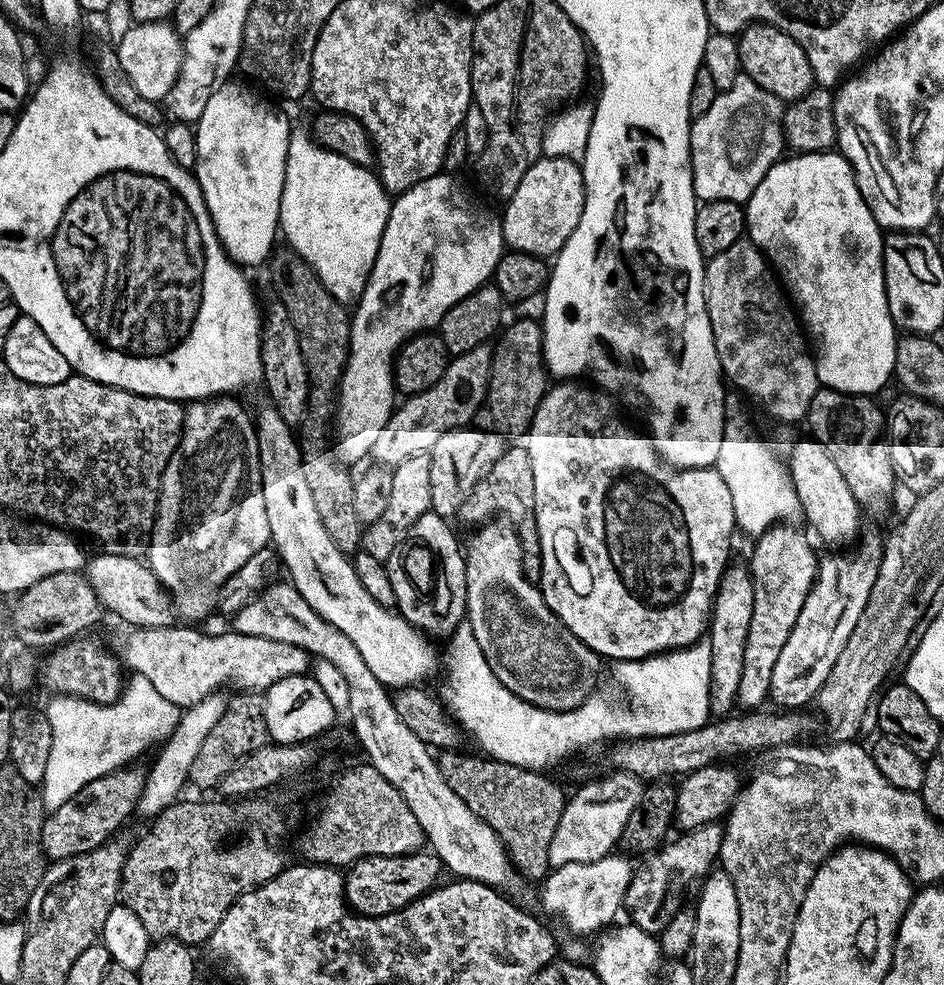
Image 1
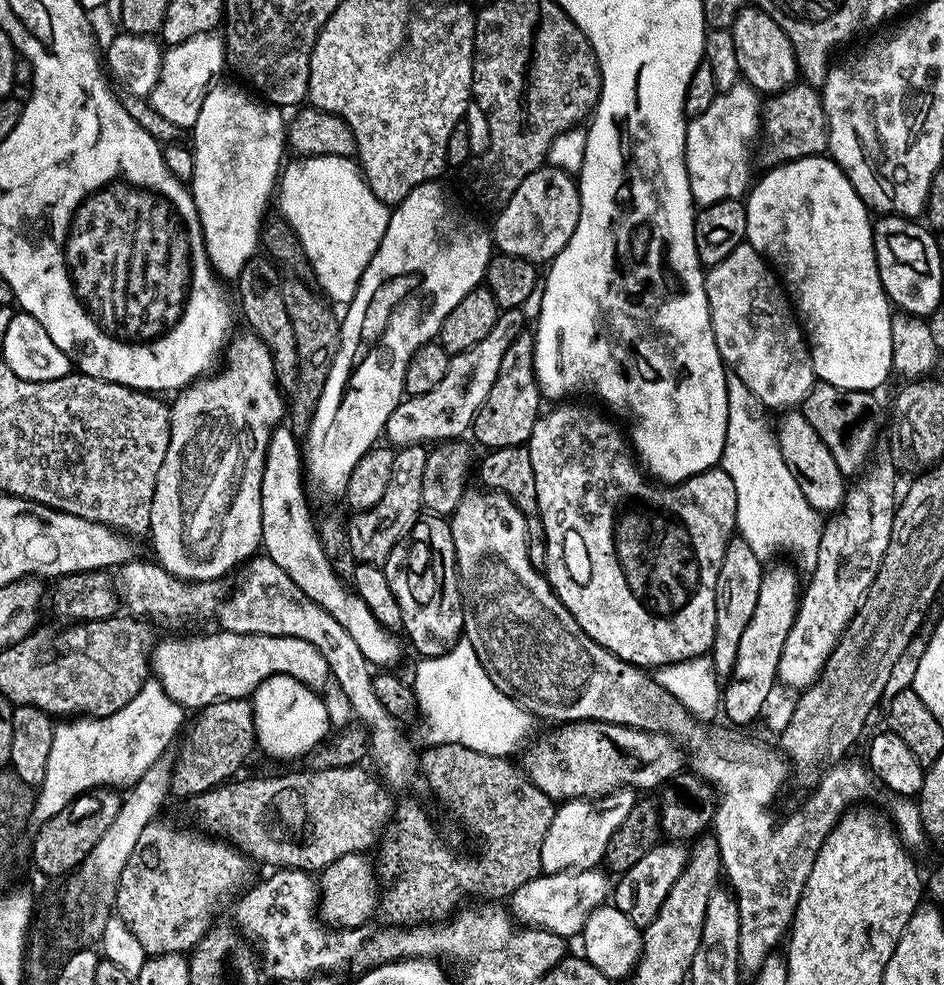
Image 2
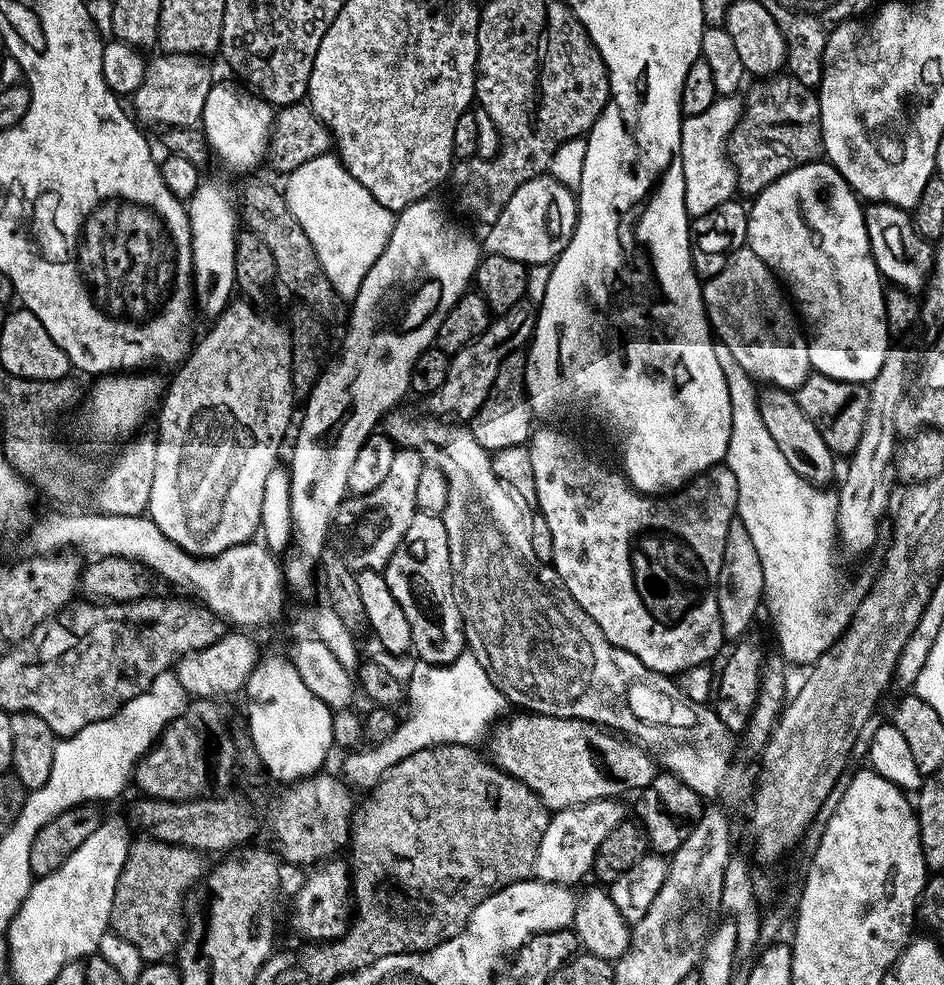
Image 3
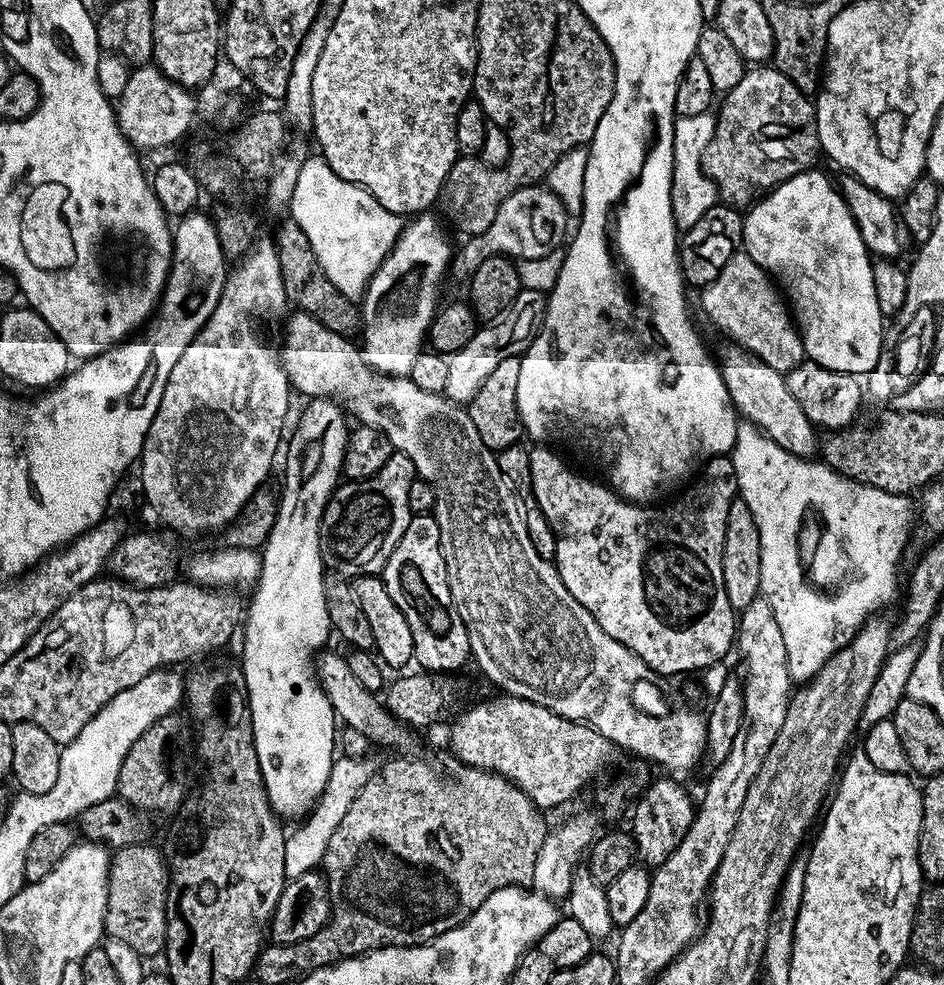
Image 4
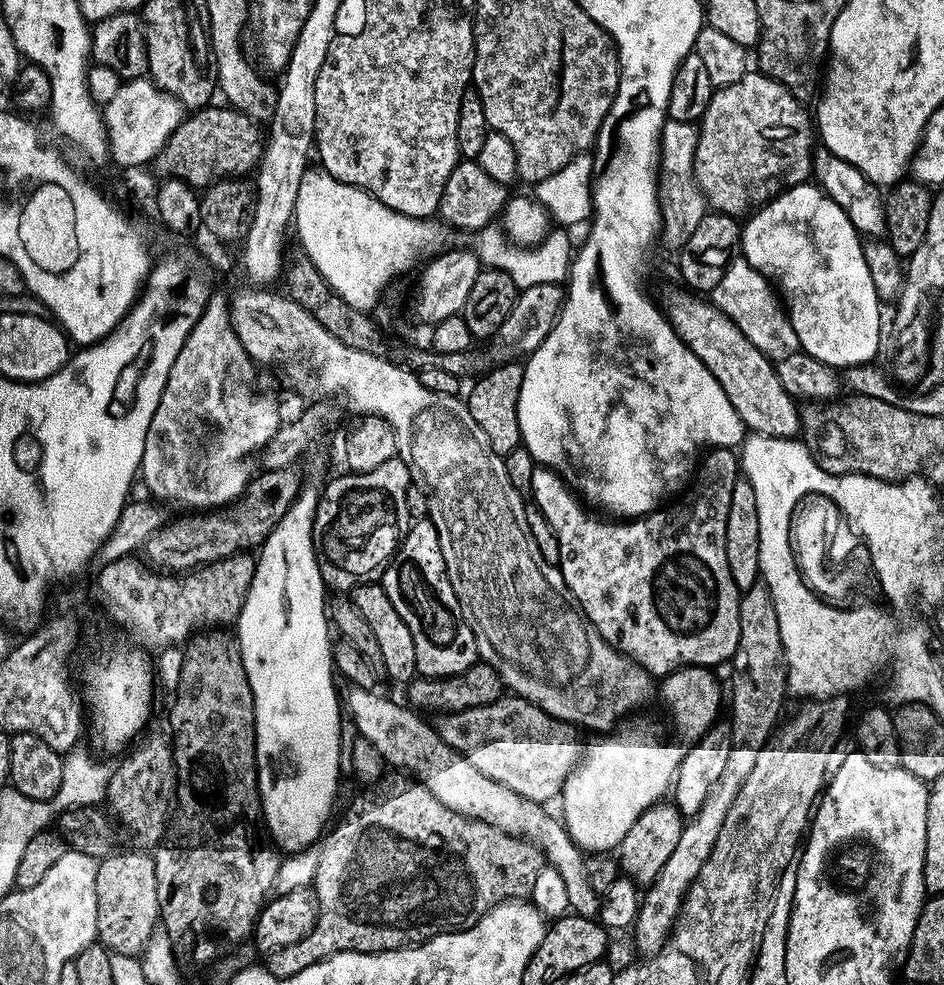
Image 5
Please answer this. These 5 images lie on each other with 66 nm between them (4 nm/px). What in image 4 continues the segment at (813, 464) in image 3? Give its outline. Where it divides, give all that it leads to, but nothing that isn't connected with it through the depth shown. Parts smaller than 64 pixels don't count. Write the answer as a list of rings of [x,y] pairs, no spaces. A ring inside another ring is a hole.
[[[728,342],[725,345],[720,356],[718,355],[718,367],[737,413],[747,423],[756,425],[774,442],[778,442],[782,450],[795,456],[815,457],[815,452],[816,455],[818,452],[818,429],[810,422],[810,418],[806,418],[802,406],[798,406],[798,401],[791,396],[790,386],[786,386],[784,381],[785,373],[766,366],[766,362],[750,355],[734,343]]]

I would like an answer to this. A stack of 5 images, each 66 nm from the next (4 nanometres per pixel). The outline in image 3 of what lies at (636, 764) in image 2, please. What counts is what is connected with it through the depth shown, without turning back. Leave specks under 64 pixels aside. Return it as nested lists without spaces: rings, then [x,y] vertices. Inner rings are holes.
[[[520,710],[517,713],[517,716],[509,715],[487,737],[487,755],[497,768],[518,778],[518,782],[530,786],[530,790],[534,790],[536,797],[550,810],[573,808],[595,800],[620,798],[623,797],[623,792],[635,793],[641,788],[650,786],[650,782],[656,776],[658,764],[648,749],[640,747],[635,740],[629,740],[623,734],[617,734],[585,720],[567,720],[527,710]]]

